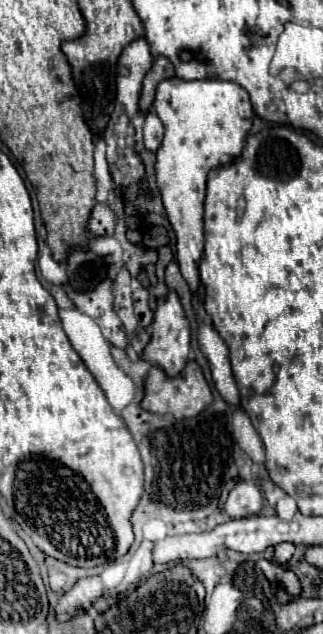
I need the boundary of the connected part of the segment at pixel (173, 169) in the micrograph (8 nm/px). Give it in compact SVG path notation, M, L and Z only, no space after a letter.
M166 79L156 89L154 111L164 123L164 139L160 149L156 151L156 185L168 215L168 221L176 233L178 247L178 263L184 279L188 281L192 293L198 287L198 261L204 247L204 229L202 229L202 213L204 213L204 195L206 195L206 175L210 169L222 165L222 161L232 161L242 153L246 133L252 127L252 103L238 83L234 81L184 81L184 79Z

